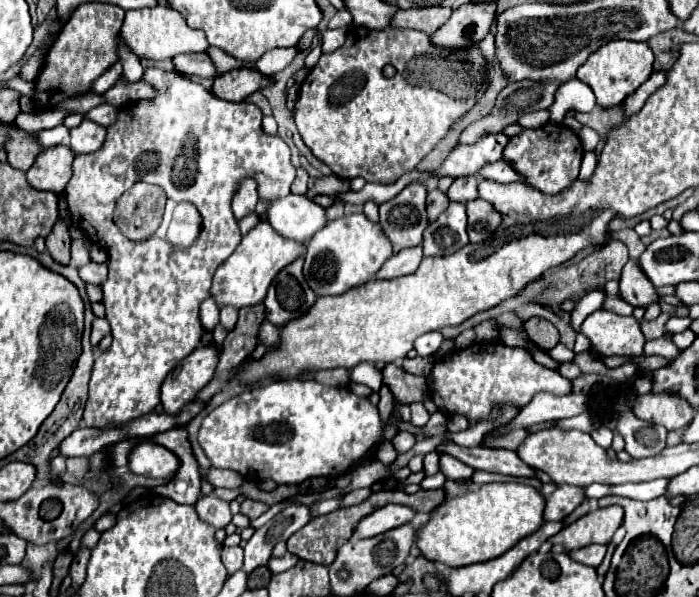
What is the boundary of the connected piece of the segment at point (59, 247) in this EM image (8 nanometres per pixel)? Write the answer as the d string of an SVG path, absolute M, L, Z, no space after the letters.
M65 218L57 220L57 224L53 226L51 234L45 240L47 240L47 250L51 252L51 256L57 262L67 264L71 254L71 236L69 236L69 224Z

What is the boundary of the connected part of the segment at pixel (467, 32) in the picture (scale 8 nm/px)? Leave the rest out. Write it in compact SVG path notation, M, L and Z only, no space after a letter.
M495 2L463 4L441 28L437 28L431 42L433 46L441 46L445 50L469 50L489 34L493 16Z

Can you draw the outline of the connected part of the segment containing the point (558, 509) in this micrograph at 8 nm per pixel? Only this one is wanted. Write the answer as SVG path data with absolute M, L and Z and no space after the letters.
M559 486L545 504L545 520L563 520L571 514L581 502L585 502L585 488L583 486Z

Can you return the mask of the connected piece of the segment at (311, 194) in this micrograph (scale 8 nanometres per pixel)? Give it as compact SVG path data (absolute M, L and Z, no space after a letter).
M335 175L323 176L317 179L314 186L307 191L305 196L313 199L317 194L336 196L339 193L350 191L348 180L343 180Z

